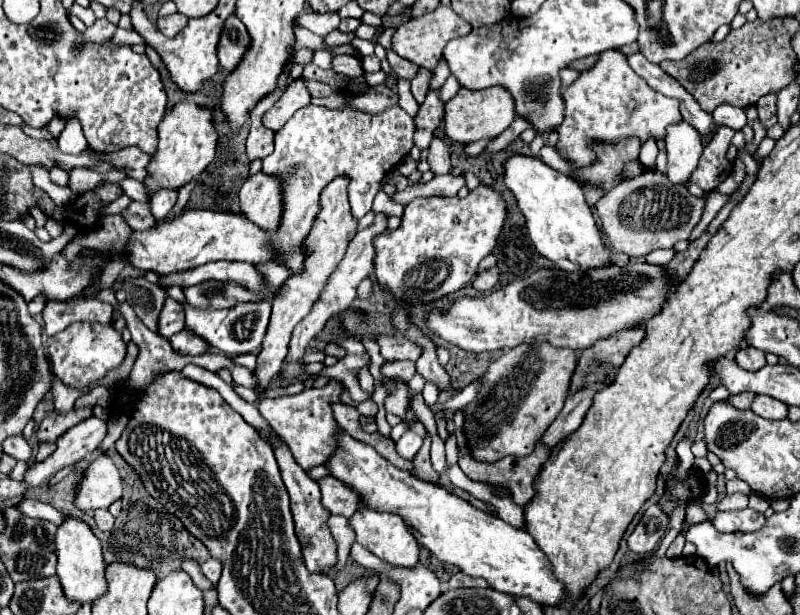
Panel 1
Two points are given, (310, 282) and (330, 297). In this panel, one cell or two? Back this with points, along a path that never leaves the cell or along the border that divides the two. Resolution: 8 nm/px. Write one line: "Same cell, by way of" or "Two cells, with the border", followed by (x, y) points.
Two cells, with the border (284, 362), (293, 330), (308, 315), (312, 305), (318, 300), (328, 277), (336, 270), (338, 263), (344, 258), (350, 241), (357, 233)

